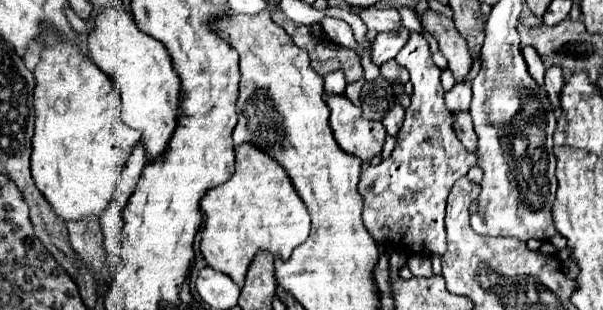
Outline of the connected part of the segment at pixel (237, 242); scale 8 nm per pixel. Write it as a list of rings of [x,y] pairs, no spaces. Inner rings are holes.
[[[250,144],[236,146],[236,172],[226,184],[208,190],[200,206],[206,216],[200,242],[202,256],[210,268],[230,276],[240,288],[258,252],[270,252],[288,260],[292,250],[302,244],[310,232],[310,214],[288,174],[278,162],[272,162],[268,154],[262,154]]]

